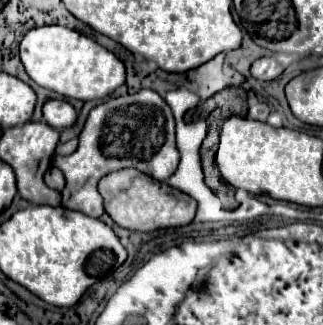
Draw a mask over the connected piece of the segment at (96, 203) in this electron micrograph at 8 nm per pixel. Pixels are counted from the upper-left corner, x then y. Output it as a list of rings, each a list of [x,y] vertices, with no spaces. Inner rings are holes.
[[[140,89],[134,95],[110,97],[108,101],[96,105],[88,115],[82,133],[78,135],[78,149],[72,155],[56,155],[52,159],[66,179],[62,205],[90,217],[100,217],[104,213],[104,205],[96,189],[98,181],[104,175],[126,167],[134,167],[158,181],[168,181],[180,163],[174,127],[174,115],[168,103],[152,89]]]

